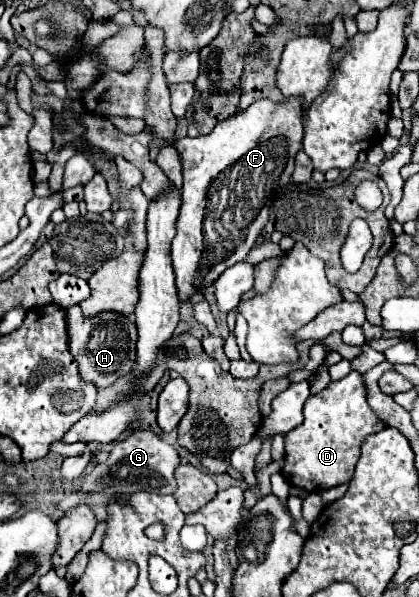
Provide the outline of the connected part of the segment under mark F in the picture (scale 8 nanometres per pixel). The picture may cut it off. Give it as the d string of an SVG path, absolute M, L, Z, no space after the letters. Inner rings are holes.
M258 99L242 113L224 119L214 127L210 135L200 135L196 139L184 137L170 141L176 147L182 159L182 207L176 221L176 237L172 241L172 265L176 275L176 289L180 301L190 301L194 293L202 293L210 283L214 283L222 271L230 265L242 261L248 251L254 247L264 225L268 223L270 197L274 185L278 185L282 171L294 169L294 157L302 149L302 99L286 99L274 103L272 99ZM214 223L214 229L208 231L206 225Z

